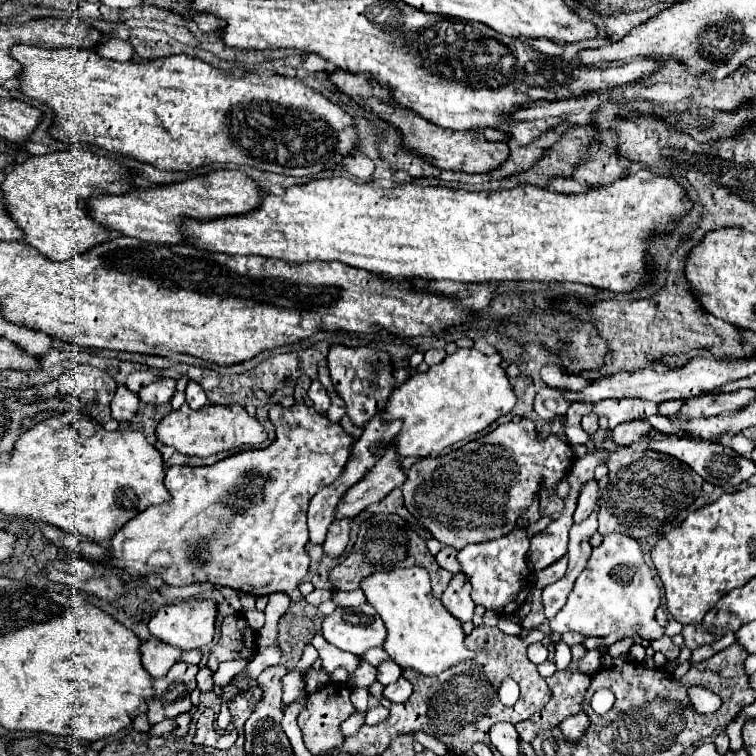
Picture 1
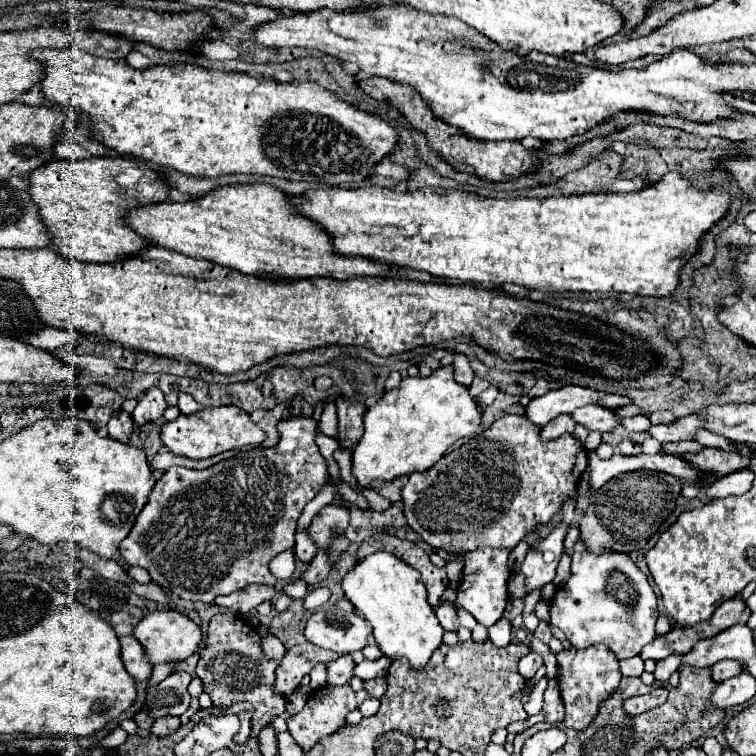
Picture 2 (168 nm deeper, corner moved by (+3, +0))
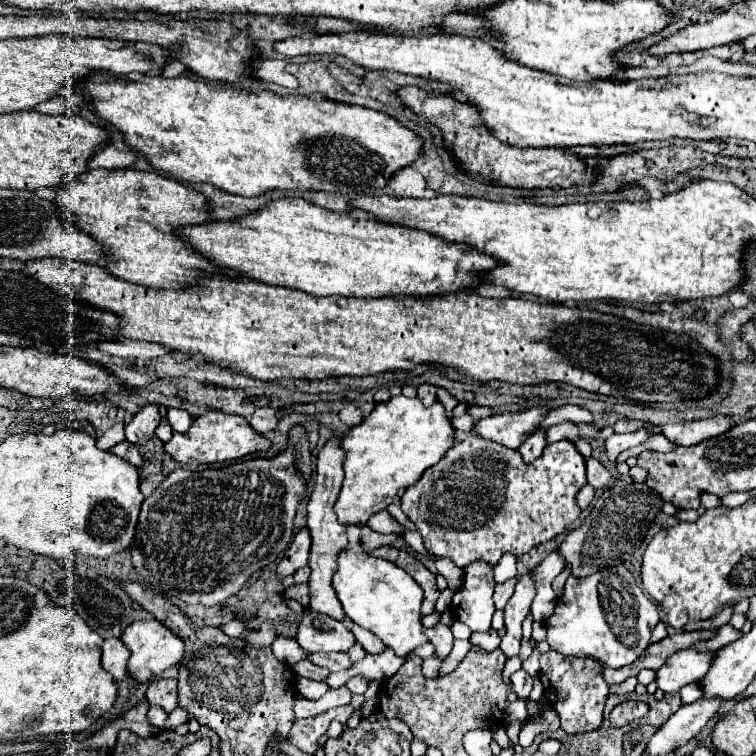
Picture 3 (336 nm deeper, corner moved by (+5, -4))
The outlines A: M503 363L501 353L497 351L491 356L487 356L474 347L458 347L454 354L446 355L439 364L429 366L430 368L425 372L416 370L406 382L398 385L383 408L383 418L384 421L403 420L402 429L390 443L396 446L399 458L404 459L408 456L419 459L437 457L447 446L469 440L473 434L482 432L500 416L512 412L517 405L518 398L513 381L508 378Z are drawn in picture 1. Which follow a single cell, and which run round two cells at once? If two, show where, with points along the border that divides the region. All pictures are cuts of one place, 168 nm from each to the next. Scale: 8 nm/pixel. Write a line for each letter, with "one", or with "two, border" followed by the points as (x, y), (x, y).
A: one

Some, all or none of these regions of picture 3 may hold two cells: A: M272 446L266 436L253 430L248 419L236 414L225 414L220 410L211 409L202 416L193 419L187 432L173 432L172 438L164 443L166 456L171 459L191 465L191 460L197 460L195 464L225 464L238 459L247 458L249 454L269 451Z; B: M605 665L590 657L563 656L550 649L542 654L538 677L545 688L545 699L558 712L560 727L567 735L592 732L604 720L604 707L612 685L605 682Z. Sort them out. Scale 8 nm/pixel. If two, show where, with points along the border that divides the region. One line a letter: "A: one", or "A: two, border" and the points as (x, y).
A: one
B: one

